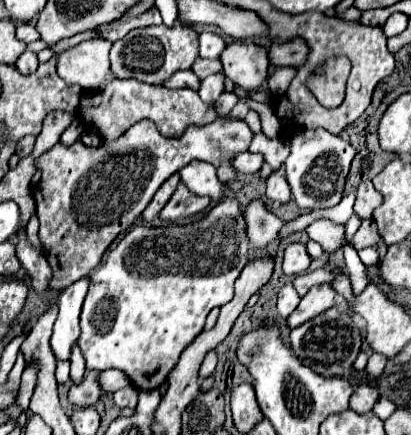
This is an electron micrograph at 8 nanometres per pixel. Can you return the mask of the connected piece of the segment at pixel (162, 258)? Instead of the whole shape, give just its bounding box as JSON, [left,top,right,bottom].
[80,197,248,391]

